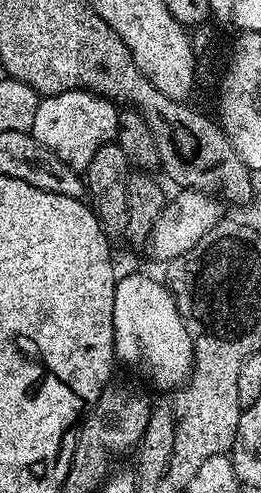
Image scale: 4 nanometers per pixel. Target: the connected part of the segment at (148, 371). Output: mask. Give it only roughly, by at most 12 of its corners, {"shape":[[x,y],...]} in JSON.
{"shape":[[115,282],[115,358],[163,391],[190,378],[194,341],[166,285]]}

